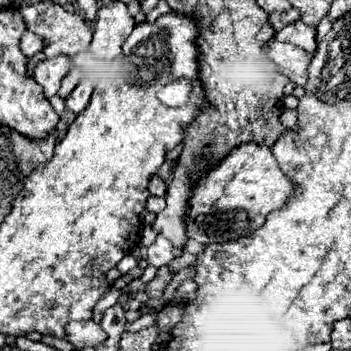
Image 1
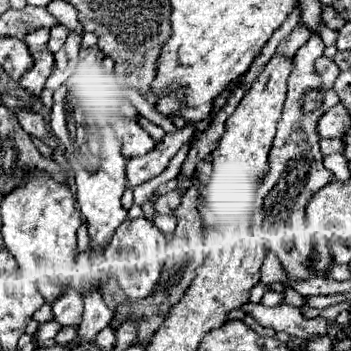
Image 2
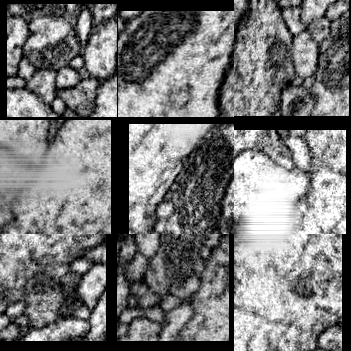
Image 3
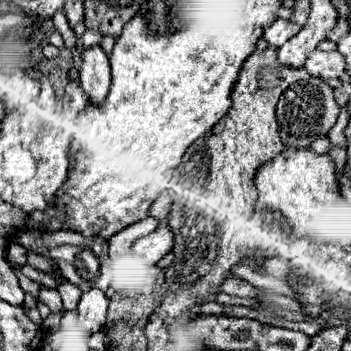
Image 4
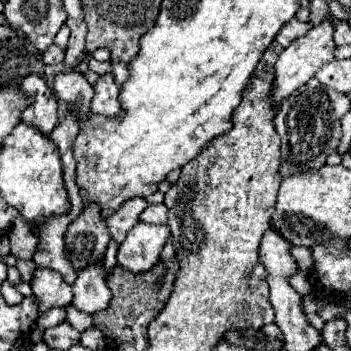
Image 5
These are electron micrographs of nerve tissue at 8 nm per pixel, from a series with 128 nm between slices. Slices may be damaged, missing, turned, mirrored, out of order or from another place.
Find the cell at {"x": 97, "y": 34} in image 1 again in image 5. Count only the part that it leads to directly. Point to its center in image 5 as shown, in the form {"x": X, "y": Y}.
{"x": 105, "y": 102}

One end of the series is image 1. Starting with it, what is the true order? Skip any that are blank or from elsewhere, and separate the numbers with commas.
1, 3, 4, 5, 2

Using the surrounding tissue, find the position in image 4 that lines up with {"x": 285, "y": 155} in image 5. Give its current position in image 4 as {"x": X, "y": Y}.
{"x": 280, "y": 144}

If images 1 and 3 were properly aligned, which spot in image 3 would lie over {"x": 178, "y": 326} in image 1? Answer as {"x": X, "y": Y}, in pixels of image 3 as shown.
{"x": 172, "y": 321}

